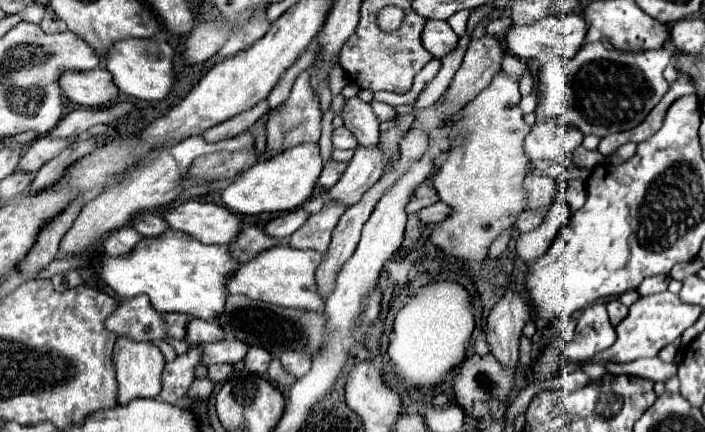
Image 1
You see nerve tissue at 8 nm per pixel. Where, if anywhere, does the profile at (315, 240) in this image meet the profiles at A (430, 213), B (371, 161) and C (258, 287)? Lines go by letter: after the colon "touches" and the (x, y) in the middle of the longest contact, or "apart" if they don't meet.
A: apart
B: touches (336, 202)
C: touches (306, 248)

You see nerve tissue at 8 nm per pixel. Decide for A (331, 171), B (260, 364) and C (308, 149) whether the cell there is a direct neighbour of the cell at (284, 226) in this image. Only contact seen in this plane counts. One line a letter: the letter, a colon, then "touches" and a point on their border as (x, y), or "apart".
A: apart
B: apart
C: touches (287, 211)

